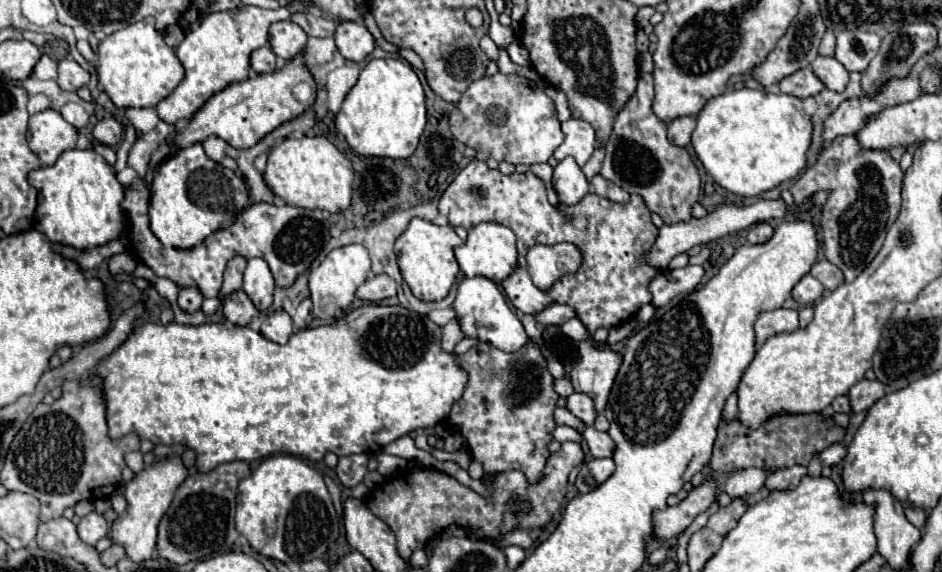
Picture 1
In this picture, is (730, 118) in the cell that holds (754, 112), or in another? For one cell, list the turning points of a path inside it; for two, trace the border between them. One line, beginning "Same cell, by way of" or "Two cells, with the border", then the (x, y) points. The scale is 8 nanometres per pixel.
Same cell, by way of (742, 118)

